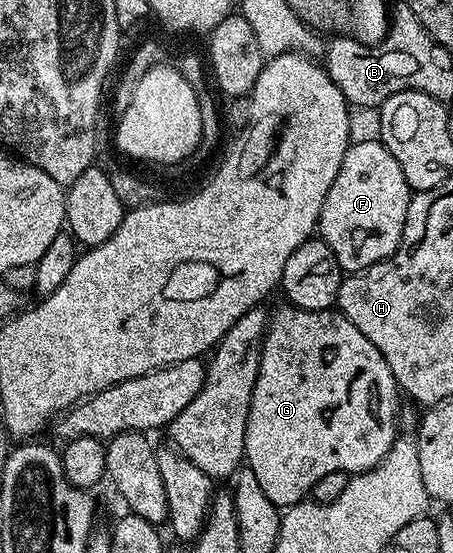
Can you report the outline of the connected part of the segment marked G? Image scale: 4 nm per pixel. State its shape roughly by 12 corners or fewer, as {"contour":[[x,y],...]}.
{"contour":[[343,313],[271,314],[244,461],[277,507],[373,469],[402,393]]}

